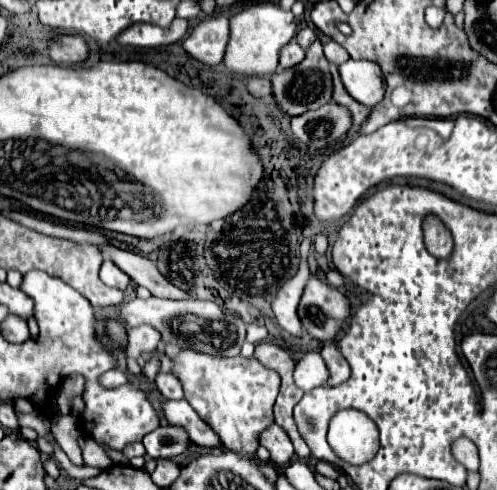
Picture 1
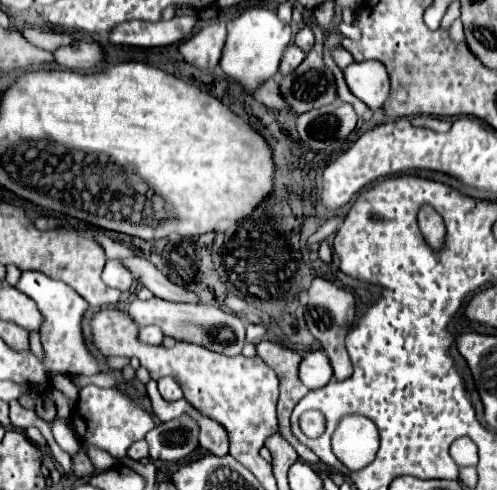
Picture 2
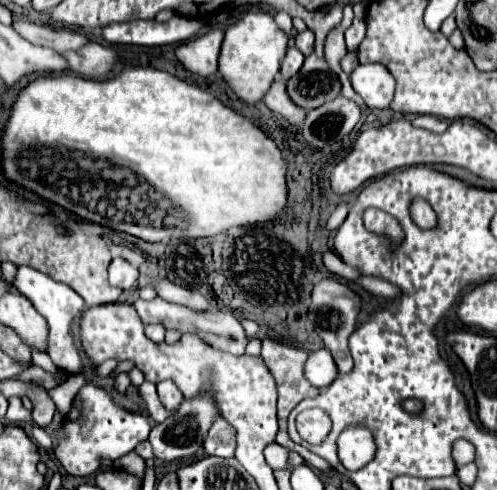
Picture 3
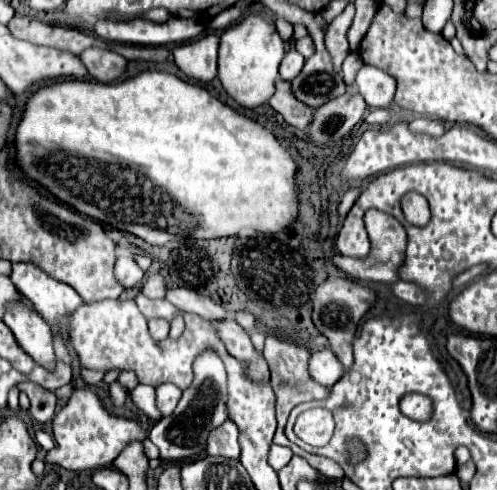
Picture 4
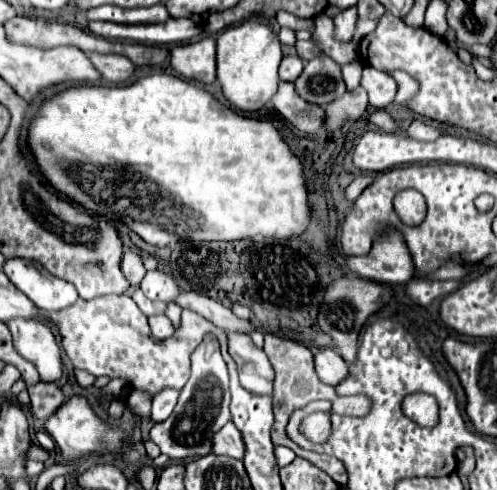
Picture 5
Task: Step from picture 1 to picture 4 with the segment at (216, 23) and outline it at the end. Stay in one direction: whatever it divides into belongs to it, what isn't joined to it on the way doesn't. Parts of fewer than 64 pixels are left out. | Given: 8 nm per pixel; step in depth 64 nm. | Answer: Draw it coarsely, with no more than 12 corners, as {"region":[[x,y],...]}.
{"region":[[218,36],[174,48],[174,64],[198,82],[216,78]]}

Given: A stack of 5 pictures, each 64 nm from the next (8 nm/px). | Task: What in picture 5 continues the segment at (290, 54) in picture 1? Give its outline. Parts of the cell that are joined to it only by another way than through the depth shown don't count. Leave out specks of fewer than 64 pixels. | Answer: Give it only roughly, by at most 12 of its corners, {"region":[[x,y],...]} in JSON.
{"region":[[296,54],[280,64],[280,80],[294,82],[304,62]]}

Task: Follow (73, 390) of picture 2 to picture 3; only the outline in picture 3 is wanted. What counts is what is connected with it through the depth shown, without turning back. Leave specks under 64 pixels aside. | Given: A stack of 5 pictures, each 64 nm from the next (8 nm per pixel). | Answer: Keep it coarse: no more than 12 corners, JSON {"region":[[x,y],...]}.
{"region":[[32,349],[32,363],[45,371],[58,374],[46,352]]}

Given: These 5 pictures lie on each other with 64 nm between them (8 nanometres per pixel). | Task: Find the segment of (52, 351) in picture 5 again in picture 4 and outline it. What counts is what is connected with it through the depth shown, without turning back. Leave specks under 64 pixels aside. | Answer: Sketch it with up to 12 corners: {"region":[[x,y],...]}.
{"region":[[26,304],[2,318],[18,346],[54,370],[54,338],[48,322]]}

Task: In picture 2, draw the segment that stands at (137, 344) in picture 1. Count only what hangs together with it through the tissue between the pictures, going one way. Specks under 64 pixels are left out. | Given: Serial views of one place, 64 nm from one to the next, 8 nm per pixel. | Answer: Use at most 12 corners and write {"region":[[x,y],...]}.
{"region":[[140,328],[142,342],[162,344],[160,328]]}

